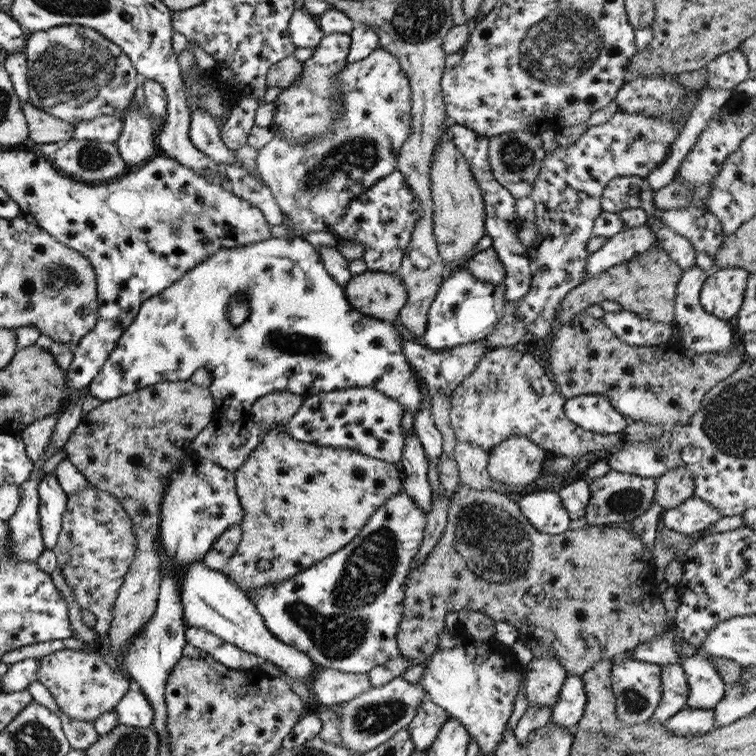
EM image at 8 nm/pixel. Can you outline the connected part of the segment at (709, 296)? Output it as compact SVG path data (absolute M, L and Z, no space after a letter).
M720 268L704 281L699 296L708 314L730 320L740 312L749 272L744 268Z

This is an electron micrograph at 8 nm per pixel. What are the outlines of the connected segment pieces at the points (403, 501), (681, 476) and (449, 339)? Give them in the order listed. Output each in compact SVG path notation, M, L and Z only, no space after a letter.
M402 490L386 501L380 508L377 508L376 512L372 513L372 516L368 519L368 522L364 525L361 533L349 542L349 544L340 551L320 560L316 564L312 564L304 571L299 572L297 575L292 576L291 579L285 580L283 583L277 584L275 587L260 587L257 591L254 591L251 596L248 596L254 603L256 610L263 618L266 628L283 643L289 644L294 648L297 648L300 652L307 654L317 665L324 666L326 668L332 668L346 673L368 673L377 666L386 664L389 660L400 656L400 649L397 641L398 627L400 621L403 619L403 600L405 595L405 582L408 576L408 571L413 565L414 558L418 555L420 545L424 540L424 531L426 528L427 516L426 512L420 510L411 496L408 496L406 491Z
M683 465L673 471L666 471L656 480L654 500L662 506L663 512L676 508L688 498L693 497L694 480L692 473Z
M468 268L454 270L440 283L438 294L428 309L424 344L435 351L444 351L484 339L495 331L506 304L503 284L477 279Z

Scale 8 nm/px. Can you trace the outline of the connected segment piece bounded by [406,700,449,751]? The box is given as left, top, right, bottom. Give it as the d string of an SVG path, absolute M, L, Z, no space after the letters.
M428 700L419 705L416 716L406 728L416 751L431 747L448 717L449 714L441 706Z

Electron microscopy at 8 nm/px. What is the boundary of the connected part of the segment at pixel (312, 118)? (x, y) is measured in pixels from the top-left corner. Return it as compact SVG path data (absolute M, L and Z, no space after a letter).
M334 33L323 35L320 44L314 49L312 56L303 62L302 80L298 84L281 89L277 95L276 110L272 128L279 130L289 142L305 144L309 140L322 138L333 126L333 120L339 116L339 106L331 99L333 92L339 88L336 77L345 70L347 56L351 45L349 34Z

